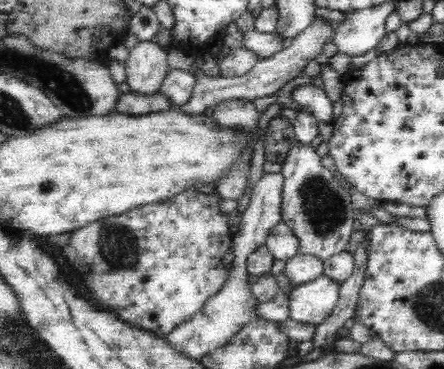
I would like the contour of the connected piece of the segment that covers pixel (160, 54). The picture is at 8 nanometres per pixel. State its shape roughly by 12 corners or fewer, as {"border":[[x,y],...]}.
{"border":[[157,39],[128,49],[124,61],[132,92],[160,91],[168,49]]}

